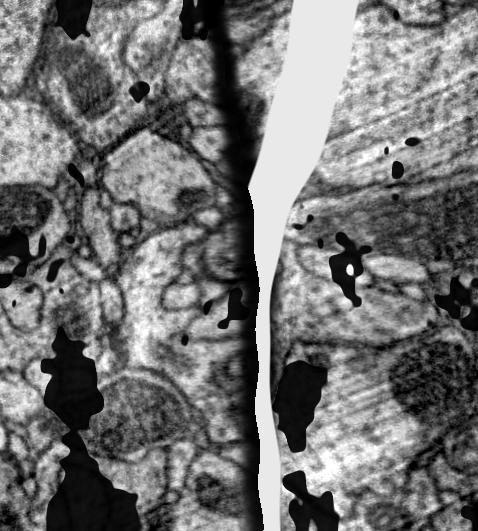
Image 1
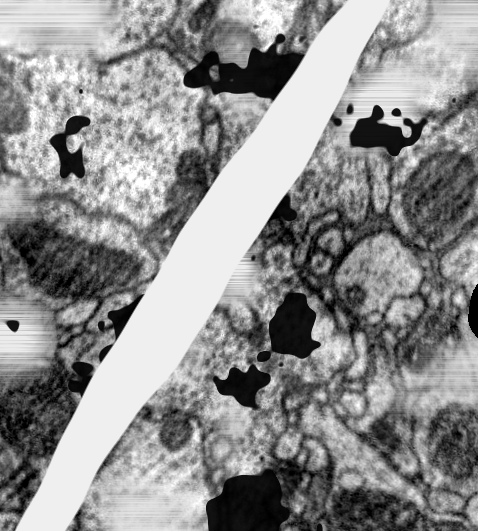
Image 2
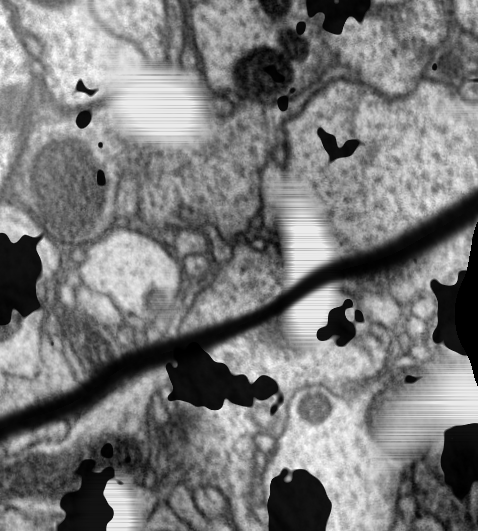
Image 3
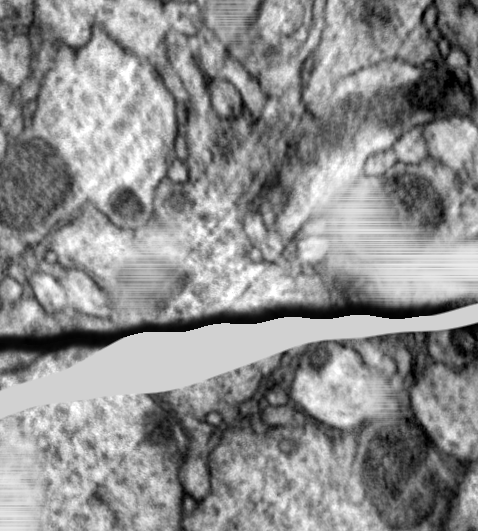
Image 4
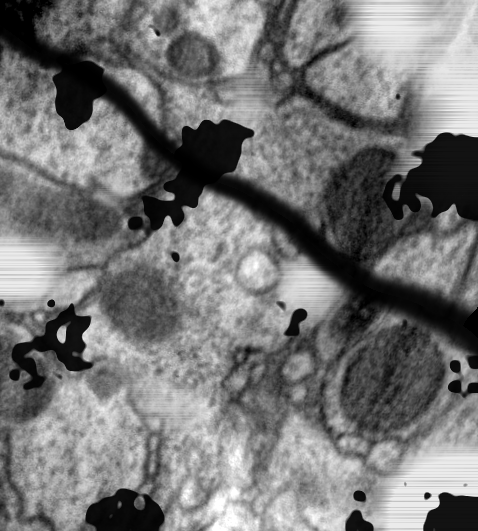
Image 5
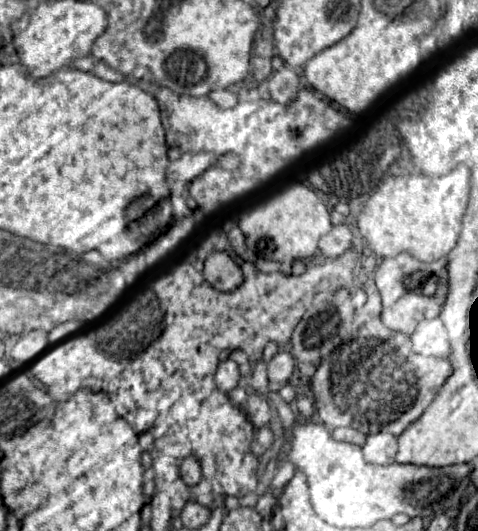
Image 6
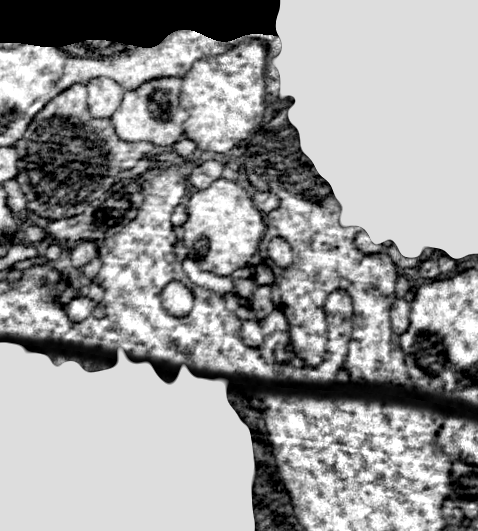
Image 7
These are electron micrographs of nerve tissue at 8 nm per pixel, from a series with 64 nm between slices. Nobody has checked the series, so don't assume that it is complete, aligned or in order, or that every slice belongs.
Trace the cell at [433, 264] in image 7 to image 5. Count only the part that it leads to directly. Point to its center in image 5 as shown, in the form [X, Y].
[262, 74]

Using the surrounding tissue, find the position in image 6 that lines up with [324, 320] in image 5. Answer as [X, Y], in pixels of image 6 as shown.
[296, 325]

